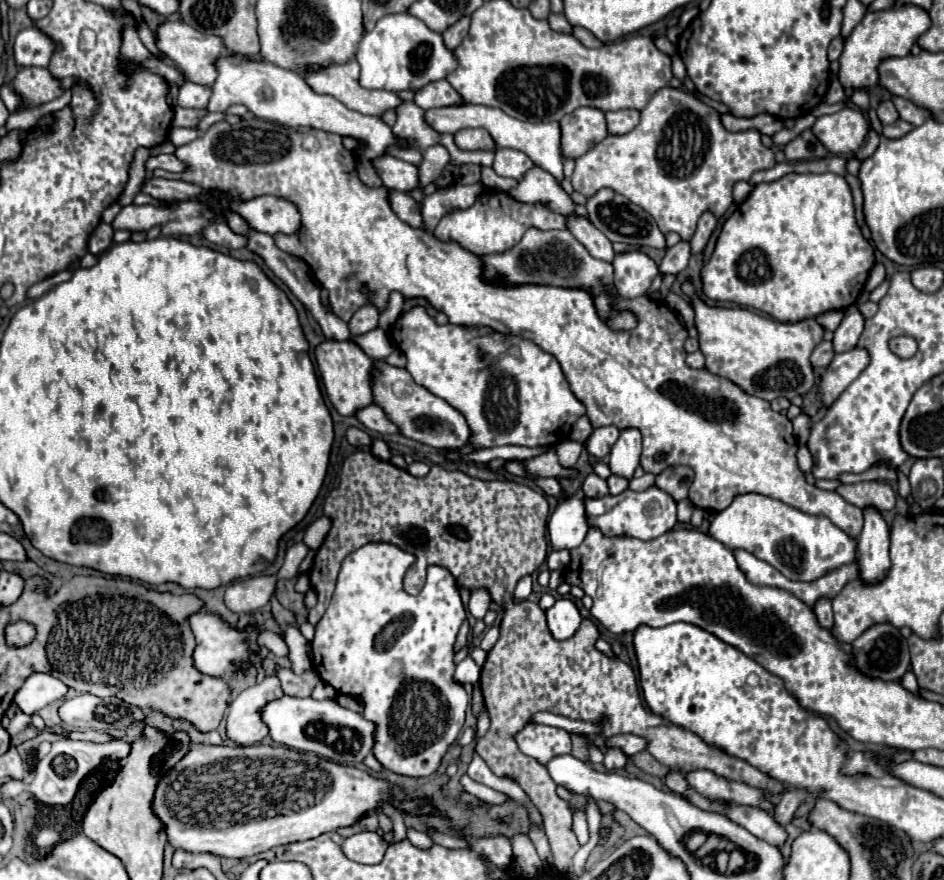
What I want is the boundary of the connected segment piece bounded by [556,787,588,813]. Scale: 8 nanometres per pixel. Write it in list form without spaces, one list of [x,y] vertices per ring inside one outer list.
[[[556,787],[556,793],[558,793],[558,797],[560,799],[564,799],[566,803],[568,803],[568,809],[570,811],[584,811],[586,813],[586,807],[588,807],[588,801],[586,801],[586,797],[582,797],[582,795],[576,795],[576,793],[570,793],[570,791],[564,791],[562,787]]]

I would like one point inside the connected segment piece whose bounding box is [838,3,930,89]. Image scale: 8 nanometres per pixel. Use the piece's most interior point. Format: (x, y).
(891, 32)

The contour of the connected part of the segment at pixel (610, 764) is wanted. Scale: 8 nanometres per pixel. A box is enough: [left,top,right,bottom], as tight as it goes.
[604,747,628,771]

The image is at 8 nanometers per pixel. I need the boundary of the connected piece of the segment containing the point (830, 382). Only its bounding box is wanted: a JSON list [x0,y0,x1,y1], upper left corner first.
[818,347,868,407]

